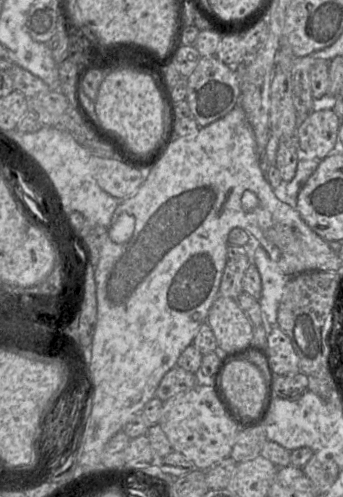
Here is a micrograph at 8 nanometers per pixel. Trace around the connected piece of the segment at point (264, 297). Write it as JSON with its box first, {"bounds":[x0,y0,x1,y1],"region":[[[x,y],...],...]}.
{"bounds":[252,246,290,329],"region":[[[260,246],[254,250],[252,264],[261,278],[261,295],[258,299],[265,329],[277,327],[278,306],[290,276],[286,276]]]}

